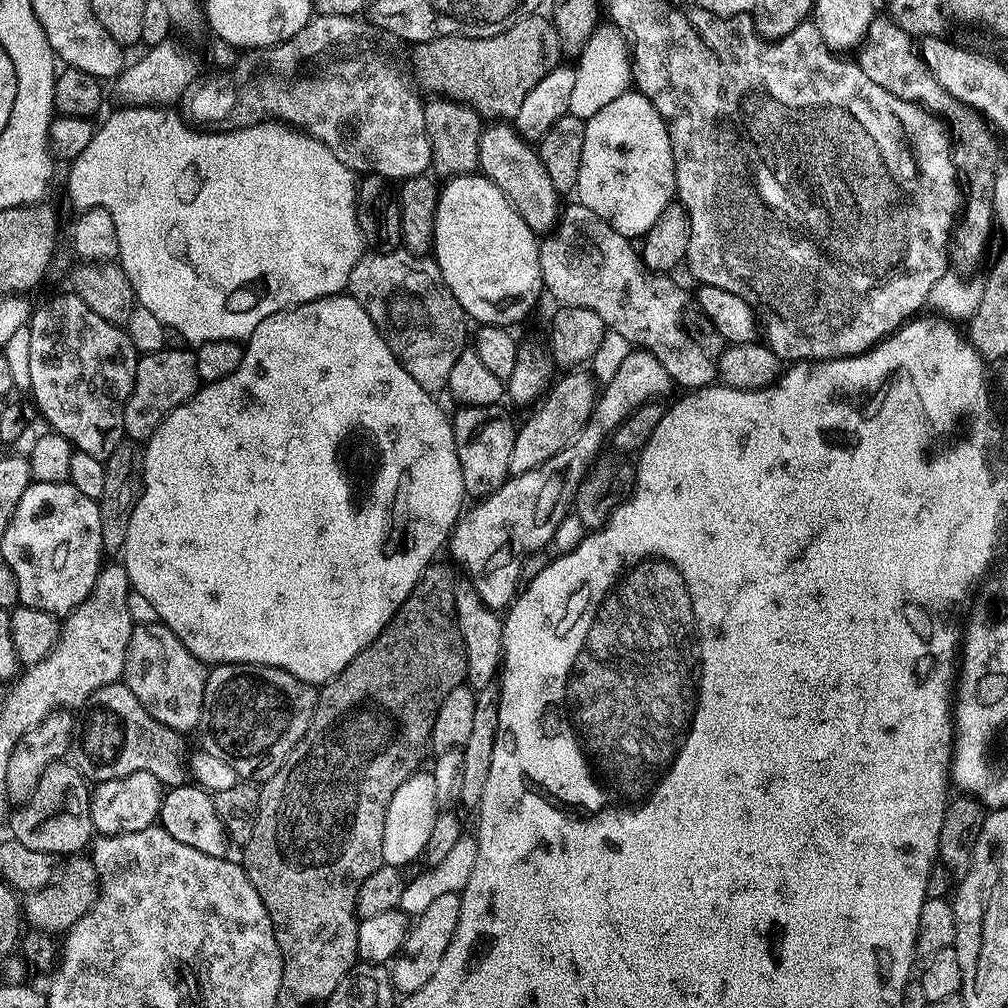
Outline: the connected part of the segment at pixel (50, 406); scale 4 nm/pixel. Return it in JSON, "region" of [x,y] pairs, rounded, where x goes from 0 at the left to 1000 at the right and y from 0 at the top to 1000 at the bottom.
{"region":[[[72,292],[56,294],[49,302],[37,305],[27,327],[30,331],[30,379],[27,384],[48,416],[47,424],[62,431],[74,447],[89,450],[101,458],[106,456],[118,440],[124,439],[123,404],[135,374],[137,350],[126,328],[98,314],[81,296]]]}

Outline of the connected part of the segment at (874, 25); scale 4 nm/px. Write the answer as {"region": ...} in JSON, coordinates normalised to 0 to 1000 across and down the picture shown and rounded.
{"region":[[[873,14],[865,19],[851,55],[855,73],[859,73],[859,77],[863,77],[866,81],[871,81],[875,89],[883,89],[883,93],[896,99],[916,100],[919,66],[914,49],[906,35],[891,26],[880,15]]]}

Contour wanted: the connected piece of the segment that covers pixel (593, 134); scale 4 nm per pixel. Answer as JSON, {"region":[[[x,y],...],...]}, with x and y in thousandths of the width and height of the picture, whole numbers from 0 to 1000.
{"region":[[[618,91],[579,120],[577,165],[573,165],[569,194],[613,232],[624,236],[639,235],[653,212],[668,199],[671,174],[663,125],[637,92]]]}

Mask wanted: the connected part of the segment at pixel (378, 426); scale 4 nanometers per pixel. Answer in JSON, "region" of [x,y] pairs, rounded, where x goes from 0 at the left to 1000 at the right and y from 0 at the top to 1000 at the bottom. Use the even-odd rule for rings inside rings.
{"region":[[[338,292],[338,293],[335,293],[335,294],[320,294],[320,296],[318,296],[318,298],[309,298],[309,299],[308,299],[308,300],[304,300],[304,301],[303,301],[303,302],[295,302],[295,303],[293,303],[293,304],[291,304],[291,305],[289,305],[289,306],[282,306],[282,307],[281,307],[281,308],[279,308],[279,309],[278,309],[278,310],[273,310],[273,311],[272,311],[272,312],[268,312],[268,315],[264,315],[264,316],[263,316],[263,317],[261,317],[261,318],[260,318],[260,319],[256,319],[256,323],[255,323],[255,324],[254,324],[254,326],[253,326],[253,327],[251,327],[251,329],[250,329],[250,331],[249,331],[249,333],[247,333],[247,334],[246,334],[246,336],[245,336],[245,338],[244,338],[244,340],[243,340],[243,341],[242,341],[242,354],[241,354],[241,355],[240,355],[240,359],[239,359],[239,360],[238,360],[238,362],[237,362],[237,363],[236,363],[236,367],[232,367],[232,371],[228,371],[228,372],[227,372],[227,373],[225,373],[225,374],[224,374],[224,375],[220,375],[220,376],[219,376],[219,377],[211,377],[211,378],[209,378],[209,379],[206,379],[206,380],[203,380],[203,381],[202,381],[202,382],[201,382],[201,383],[199,383],[199,384],[197,384],[197,385],[195,385],[195,386],[194,386],[194,390],[193,390],[193,391],[192,391],[192,392],[191,392],[191,393],[189,393],[189,394],[188,394],[188,395],[188,395],[188,397],[187,397],[187,398],[186,398],[186,399],[184,399],[184,401],[178,401],[178,402],[177,402],[177,403],[176,403],[176,405],[175,405],[175,406],[174,406],[174,407],[172,407],[172,408],[171,408],[171,409],[170,409],[170,411],[168,411],[168,413],[166,413],[166,415],[165,415],[165,416],[163,416],[163,418],[162,418],[162,419],[160,419],[160,421],[159,421],[159,422],[158,422],[158,423],[157,423],[157,427],[153,427],[153,431],[152,431],[152,432],[151,432],[151,434],[150,434],[150,435],[148,435],[148,437],[146,437],[146,438],[145,438],[145,439],[144,439],[144,440],[143,440],[143,441],[142,441],[142,444],[141,444],[141,447],[142,447],[142,450],[143,450],[143,467],[142,467],[142,469],[141,469],[141,483],[140,483],[140,484],[139,484],[139,485],[138,485],[138,488],[137,488],[137,491],[136,491],[136,493],[135,493],[135,501],[134,501],[134,502],[133,502],[133,506],[132,506],[132,507],[131,507],[131,509],[130,509],[130,510],[129,510],[129,526],[125,526],[125,538],[124,538],[124,539],[123,539],[123,543],[122,543],[122,545],[121,545],[121,551],[123,551],[123,553],[121,553],[121,559],[122,559],[122,562],[123,562],[123,564],[124,564],[124,565],[125,565],[125,569],[126,569],[126,570],[127,570],[127,578],[128,578],[128,580],[129,580],[129,583],[130,583],[130,586],[132,586],[132,587],[136,587],[136,588],[137,588],[137,589],[142,589],[142,591],[144,591],[144,593],[145,593],[145,594],[146,594],[146,595],[147,595],[147,596],[149,596],[149,597],[150,597],[150,599],[152,599],[152,600],[153,600],[153,605],[154,605],[154,606],[155,606],[155,613],[156,613],[156,616],[158,616],[158,618],[160,618],[160,619],[164,619],[164,620],[165,620],[165,622],[167,622],[167,623],[168,623],[168,625],[169,625],[169,626],[171,626],[171,628],[172,628],[172,629],[173,629],[173,630],[174,630],[174,631],[175,631],[175,632],[176,632],[176,633],[178,633],[178,634],[179,634],[179,636],[180,636],[180,637],[181,637],[181,641],[185,641],[185,645],[188,645],[188,649],[192,649],[192,650],[193,650],[193,651],[195,651],[195,652],[196,652],[196,653],[197,653],[197,654],[198,654],[198,655],[201,655],[201,656],[202,656],[202,658],[203,658],[203,660],[206,660],[206,661],[213,661],[213,660],[216,660],[216,659],[263,659],[263,660],[264,660],[264,661],[268,661],[268,662],[269,662],[269,663],[279,663],[279,664],[280,664],[280,665],[284,665],[284,666],[285,666],[285,667],[287,667],[287,668],[288,668],[288,669],[292,669],[292,673],[296,673],[296,674],[297,674],[297,675],[302,675],[302,676],[303,676],[303,677],[305,677],[305,678],[306,678],[306,679],[308,679],[308,680],[311,680],[311,681],[320,681],[320,680],[322,680],[322,679],[324,679],[324,678],[325,678],[325,676],[326,676],[326,675],[331,675],[331,674],[332,674],[332,673],[333,673],[333,670],[334,670],[334,669],[335,669],[335,668],[337,668],[337,666],[339,666],[339,664],[340,664],[340,663],[342,663],[342,661],[343,661],[343,660],[344,660],[344,659],[345,659],[345,658],[347,658],[347,657],[348,657],[348,655],[350,655],[350,654],[351,654],[351,653],[352,653],[352,651],[354,651],[354,650],[355,650],[355,648],[357,648],[357,646],[359,646],[359,644],[360,644],[360,643],[361,643],[361,642],[362,642],[362,641],[364,641],[364,639],[366,639],[366,638],[367,638],[367,637],[371,637],[371,633],[375,633],[375,629],[376,629],[376,628],[377,628],[377,627],[378,627],[378,626],[379,626],[379,625],[380,625],[380,623],[382,623],[382,622],[383,622],[383,621],[384,621],[384,619],[385,619],[385,618],[386,618],[386,617],[387,617],[387,613],[388,613],[388,612],[389,612],[389,611],[390,611],[390,610],[391,610],[391,609],[392,609],[392,607],[393,607],[393,606],[394,606],[394,605],[395,605],[395,604],[397,604],[397,602],[398,602],[398,601],[399,601],[399,597],[403,597],[403,593],[404,593],[404,592],[405,592],[405,590],[407,590],[407,588],[408,588],[408,587],[409,587],[409,586],[410,586],[410,585],[411,585],[411,581],[412,581],[412,580],[413,580],[413,579],[414,579],[414,578],[415,578],[415,576],[417,576],[417,570],[418,570],[418,569],[419,569],[419,568],[420,568],[420,567],[422,567],[422,566],[423,566],[423,565],[424,565],[424,564],[425,564],[425,562],[426,562],[426,560],[428,560],[428,559],[430,559],[430,557],[432,557],[432,556],[433,556],[433,555],[434,555],[434,552],[433,552],[433,547],[435,547],[435,546],[436,546],[436,544],[437,544],[437,543],[438,543],[438,542],[439,542],[439,540],[440,540],[440,543],[441,543],[441,541],[443,541],[443,540],[444,540],[444,539],[445,539],[445,536],[446,536],[446,533],[447,533],[447,531],[448,531],[448,529],[449,529],[449,527],[450,527],[450,525],[451,525],[451,523],[452,523],[452,521],[453,521],[453,519],[454,519],[454,517],[455,517],[455,516],[456,516],[456,515],[457,515],[457,512],[458,512],[458,505],[459,505],[459,504],[460,504],[460,503],[461,503],[461,500],[462,500],[462,493],[461,493],[461,491],[460,491],[460,479],[459,479],[459,478],[458,478],[458,462],[457,462],[457,461],[456,461],[456,459],[455,459],[455,458],[454,458],[454,446],[453,446],[453,445],[452,445],[452,439],[451,439],[451,438],[450,438],[450,431],[449,431],[449,430],[448,430],[448,426],[449,426],[449,423],[448,423],[448,419],[447,419],[447,416],[446,416],[446,413],[445,413],[445,410],[443,410],[443,411],[442,411],[442,410],[440,410],[440,409],[439,409],[439,407],[438,407],[438,406],[437,406],[437,401],[436,401],[436,399],[435,399],[435,398],[433,398],[433,397],[436,397],[436,396],[434,396],[434,394],[433,394],[433,393],[432,393],[432,392],[430,392],[430,390],[427,390],[427,389],[424,389],[424,388],[423,388],[423,387],[419,387],[419,383],[415,383],[415,379],[411,379],[411,375],[407,375],[407,371],[403,371],[403,367],[402,367],[402,366],[401,366],[401,364],[399,364],[399,363],[398,363],[398,361],[397,361],[397,360],[395,360],[395,359],[394,359],[394,357],[393,357],[393,352],[392,352],[392,351],[390,351],[390,350],[389,350],[389,348],[388,348],[388,347],[387,347],[387,343],[386,343],[386,342],[385,342],[385,341],[384,341],[384,340],[383,340],[383,339],[382,339],[382,338],[381,338],[381,334],[380,334],[380,333],[378,333],[378,332],[377,332],[377,328],[375,328],[375,326],[373,326],[373,324],[372,324],[372,323],[371,323],[371,319],[370,319],[370,318],[369,318],[369,316],[368,316],[368,315],[367,315],[367,312],[363,312],[363,308],[362,308],[362,307],[361,307],[361,305],[360,305],[360,304],[359,304],[359,303],[358,303],[358,302],[357,302],[357,301],[356,301],[356,300],[355,300],[355,299],[353,299],[353,298],[352,298],[352,296],[350,296],[350,295],[349,295],[349,293],[348,293],[348,292]]]}

